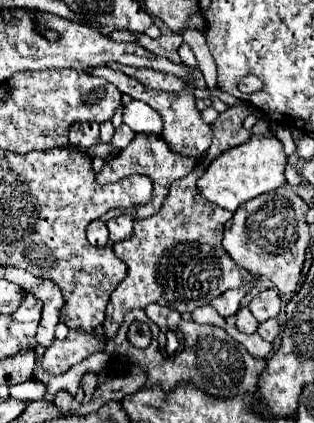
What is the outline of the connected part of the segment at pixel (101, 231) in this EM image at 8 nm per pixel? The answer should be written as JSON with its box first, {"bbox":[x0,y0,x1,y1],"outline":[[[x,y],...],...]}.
{"bbox":[87,220,109,246],"outline":[[[95,220],[87,226],[87,240],[93,246],[105,246],[109,242],[109,232],[107,226],[101,220]]]}

